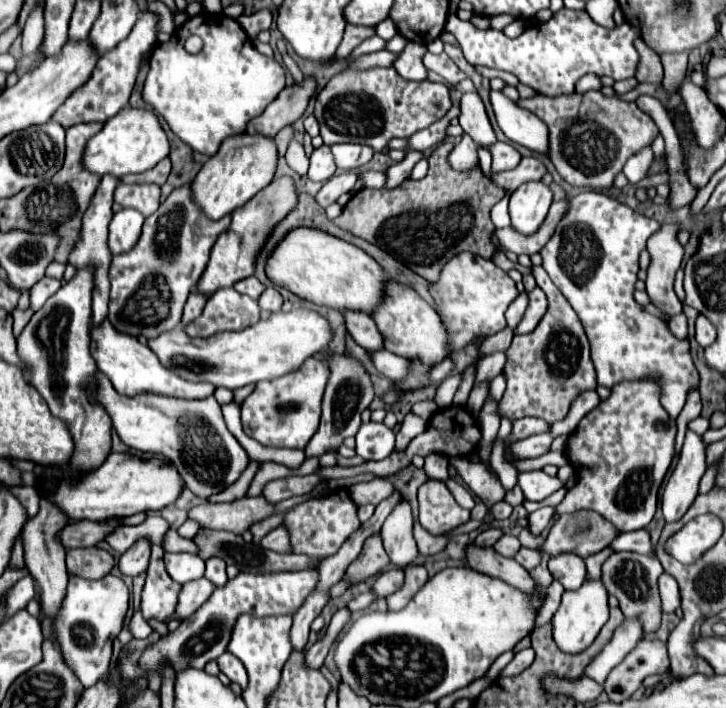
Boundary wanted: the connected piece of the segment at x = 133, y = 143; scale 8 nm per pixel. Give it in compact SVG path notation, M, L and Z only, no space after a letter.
M124 107L120 113L116 113L110 121L104 123L102 131L90 137L86 143L84 155L82 155L82 167L98 177L112 175L116 179L122 179L130 173L144 173L152 169L158 161L162 161L170 151L168 139L164 129L158 123L158 117L152 111Z

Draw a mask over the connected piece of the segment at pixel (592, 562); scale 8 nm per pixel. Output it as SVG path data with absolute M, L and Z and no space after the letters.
M602 549L600 553L596 553L592 557L586 557L586 569L588 569L588 579L590 581L600 579L600 567L608 559L610 553L612 553L612 549Z

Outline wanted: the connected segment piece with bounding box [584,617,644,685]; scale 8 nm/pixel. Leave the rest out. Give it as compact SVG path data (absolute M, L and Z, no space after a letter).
M638 617L624 619L624 623L614 631L612 639L602 647L602 651L590 661L590 665L584 669L584 675L600 681L600 685L606 681L608 673L634 649L634 645L644 637L644 629Z

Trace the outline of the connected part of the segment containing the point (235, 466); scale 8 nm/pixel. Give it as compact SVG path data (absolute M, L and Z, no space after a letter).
M98 373L96 401L102 403L104 409L110 413L116 433L128 447L164 455L174 461L186 487L198 497L208 499L210 495L220 493L222 487L234 483L250 463L248 453L226 429L220 405L214 397L198 401L184 401L160 395L126 397L120 395L102 373Z

